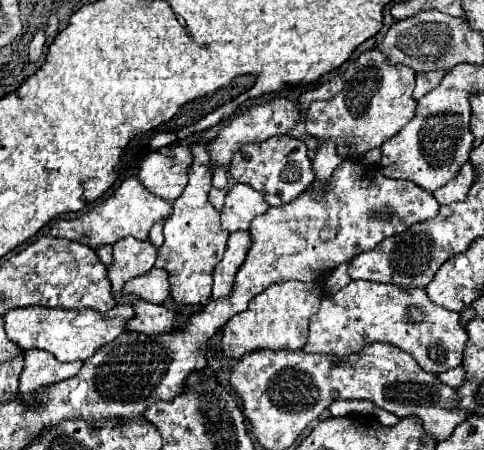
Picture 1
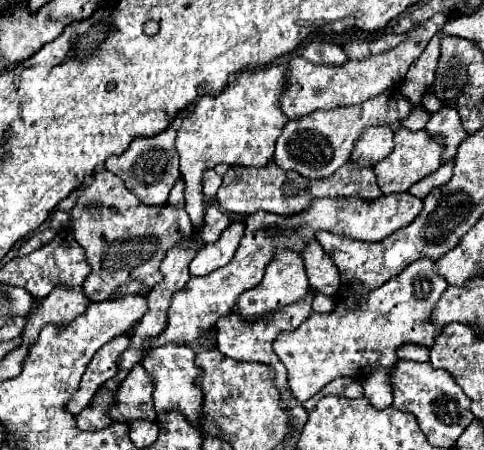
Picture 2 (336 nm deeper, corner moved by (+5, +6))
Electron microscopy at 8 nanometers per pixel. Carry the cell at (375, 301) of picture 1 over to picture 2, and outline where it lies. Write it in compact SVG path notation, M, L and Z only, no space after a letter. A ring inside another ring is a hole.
M424 257L410 263L384 285L336 301L332 313L312 313L300 329L280 333L274 341L274 353L288 369L288 385L296 401L304 405L304 401L338 377L364 381L372 369L396 365L402 345L420 345L430 351L442 329L430 317L446 287L448 283L434 273L434 261Z

